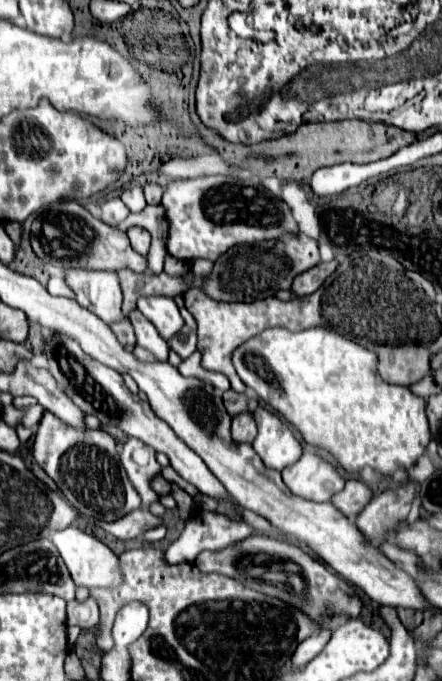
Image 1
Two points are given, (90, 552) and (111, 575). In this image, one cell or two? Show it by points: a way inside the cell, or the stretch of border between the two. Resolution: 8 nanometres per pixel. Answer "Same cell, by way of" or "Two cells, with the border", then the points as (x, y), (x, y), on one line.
Same cell, by way of (101, 564)

